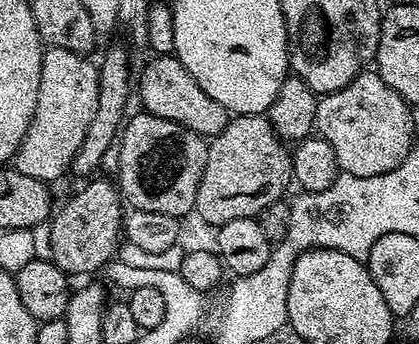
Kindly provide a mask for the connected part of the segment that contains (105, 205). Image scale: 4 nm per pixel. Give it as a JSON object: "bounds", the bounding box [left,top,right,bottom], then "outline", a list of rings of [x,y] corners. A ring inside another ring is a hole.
{"bounds":[47,179,123,275],"outline":[[[97,179],[86,180],[82,184],[86,185],[62,209],[60,206],[52,214],[47,225],[48,256],[66,275],[93,273],[103,268],[109,260],[114,260],[123,237],[123,198],[120,188],[112,180],[93,180]]]}

